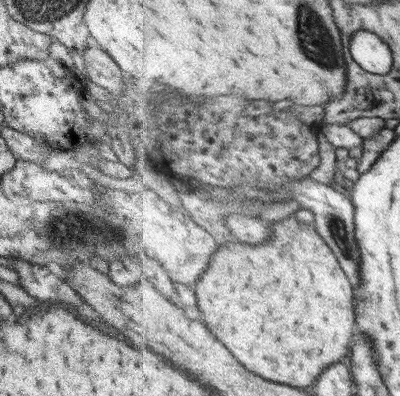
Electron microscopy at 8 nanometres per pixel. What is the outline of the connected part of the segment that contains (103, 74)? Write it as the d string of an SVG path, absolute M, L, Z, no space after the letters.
M86 48L85 70L88 74L88 80L103 88L109 88L109 92L117 91L117 94L122 93L121 70L119 65L109 56L105 54L101 48Z

